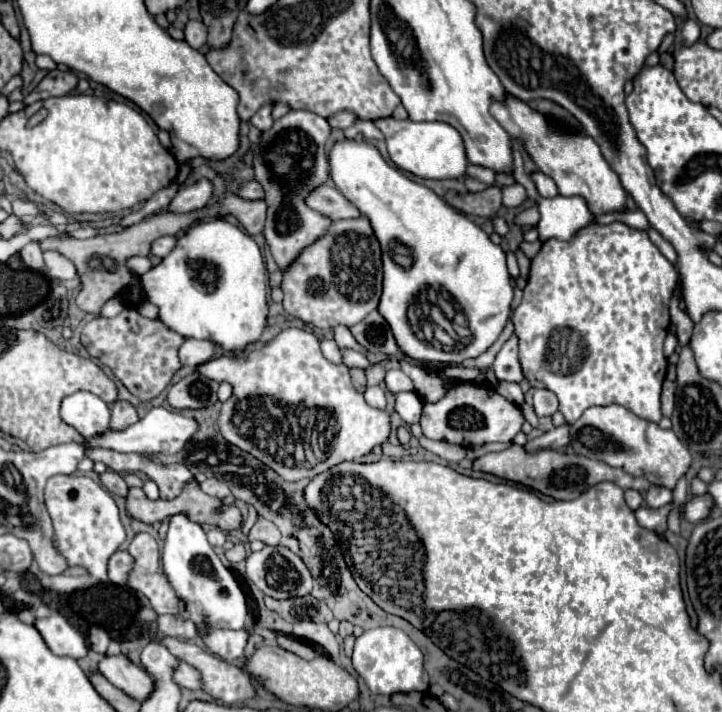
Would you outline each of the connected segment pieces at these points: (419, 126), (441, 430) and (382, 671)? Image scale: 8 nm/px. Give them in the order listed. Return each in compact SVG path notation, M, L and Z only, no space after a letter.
M393 116L375 120L375 126L385 134L389 158L395 162L397 168L411 172L419 178L431 178L431 180L461 178L465 174L469 160L465 154L463 138L453 126L449 126L445 122L395 120Z
M465 384L465 388L449 388L439 402L425 402L421 414L423 436L453 442L463 448L481 446L487 442L511 442L513 436L521 432L523 422L525 414L517 404L505 400L493 388L479 388L473 384Z
M383 626L365 630L357 640L353 648L353 668L357 674L365 680L367 688L373 694L399 694L399 692L413 692L413 690L425 690L425 684L421 680L423 676L423 654L415 646L415 642L399 628Z

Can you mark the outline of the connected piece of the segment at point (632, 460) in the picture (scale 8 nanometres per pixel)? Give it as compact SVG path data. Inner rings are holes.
M619 404L587 408L577 422L569 424L569 434L569 446L575 454L627 470L631 476L647 478L653 486L675 490L679 478L683 478L691 466L691 454L687 446L675 436L673 430L663 430L655 422L647 422Z

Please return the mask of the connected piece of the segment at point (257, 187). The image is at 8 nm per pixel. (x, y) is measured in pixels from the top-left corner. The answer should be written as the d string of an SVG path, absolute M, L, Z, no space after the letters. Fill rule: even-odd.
M251 180L239 190L239 196L247 198L247 200L259 200L259 198L265 198L265 190L257 180Z

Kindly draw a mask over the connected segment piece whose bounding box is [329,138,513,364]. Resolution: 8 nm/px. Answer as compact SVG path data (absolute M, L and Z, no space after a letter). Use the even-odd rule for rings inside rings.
M339 140L329 154L329 174L341 194L369 218L371 228L381 244L383 252L383 294L379 302L379 314L391 326L399 350L417 362L441 362L461 364L467 358L477 358L489 350L505 324L511 318L513 286L505 266L505 252L493 244L489 236L473 224L463 212L451 208L431 188L409 180L395 166L387 164L379 150L369 142ZM397 244L407 246L413 252L413 264L405 270L393 260L393 248ZM421 286L445 288L467 314L471 326L471 346L461 352L435 349L425 341L415 338L407 318L407 300L413 300Z

